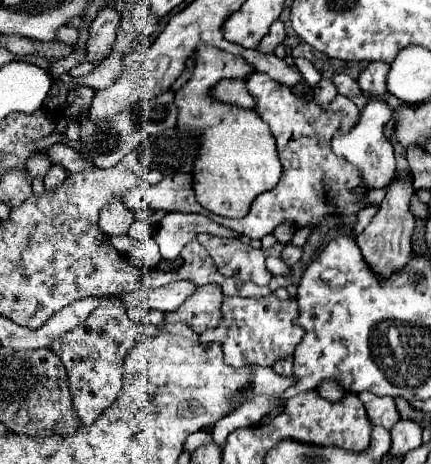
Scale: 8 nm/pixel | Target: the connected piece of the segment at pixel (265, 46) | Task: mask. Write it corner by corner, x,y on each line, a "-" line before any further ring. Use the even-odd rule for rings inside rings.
277,20
277,22
271,26
269,34
261,40
259,50
261,50
261,52
267,52
267,54
273,54
273,50
275,50
283,40
285,40
285,28
283,28
283,22

